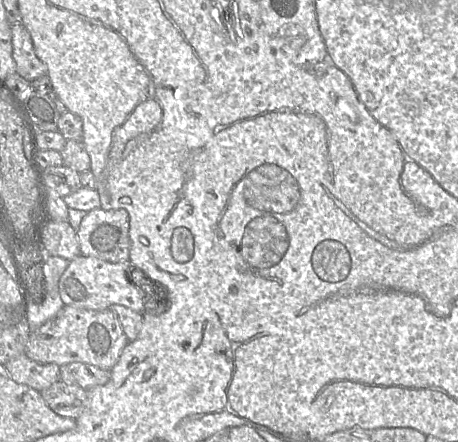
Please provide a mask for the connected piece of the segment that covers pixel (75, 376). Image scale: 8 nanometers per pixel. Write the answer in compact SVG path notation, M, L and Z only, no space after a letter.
M74 362L60 366L60 380L77 385L85 390L105 385L110 379L110 371L97 366Z

